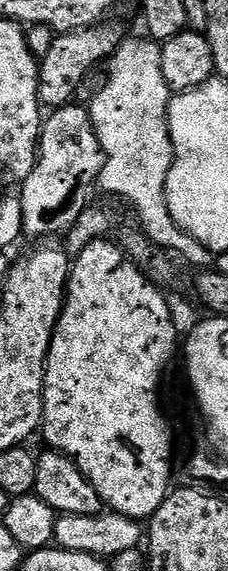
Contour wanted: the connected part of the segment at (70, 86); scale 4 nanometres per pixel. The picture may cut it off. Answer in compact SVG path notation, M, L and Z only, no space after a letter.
M110 22L94 24L91 28L80 28L74 32L62 32L54 35L49 42L49 48L39 60L39 98L46 109L60 108L74 99L77 87L85 76L88 68L97 63L108 61L113 51L121 45L123 33Z

